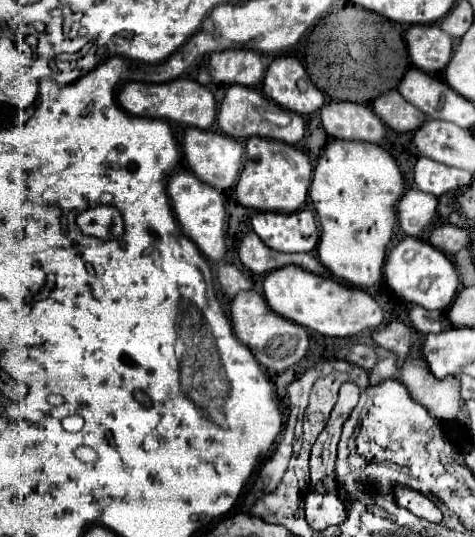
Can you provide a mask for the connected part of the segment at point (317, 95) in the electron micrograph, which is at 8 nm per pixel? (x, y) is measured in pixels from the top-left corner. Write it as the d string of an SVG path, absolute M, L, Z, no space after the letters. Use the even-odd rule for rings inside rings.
M295 56L275 58L265 74L263 92L267 98L297 114L313 114L321 110L325 98L307 76L303 64Z

